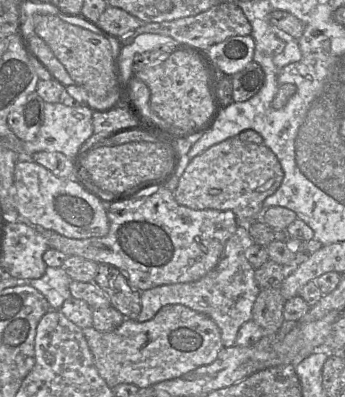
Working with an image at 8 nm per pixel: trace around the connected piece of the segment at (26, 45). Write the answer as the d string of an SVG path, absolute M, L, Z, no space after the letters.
M19 20L17 34L25 51L32 59L37 59L50 72L52 77L62 85L68 86L74 84L74 80L66 71L65 67L55 57L49 46L35 33L31 31L31 37L24 37Z

